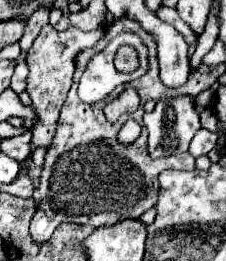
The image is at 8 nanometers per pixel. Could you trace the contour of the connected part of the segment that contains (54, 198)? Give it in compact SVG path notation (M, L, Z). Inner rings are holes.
M128 18L114 20L106 28L106 36L104 36L104 40L100 40L100 46L82 50L74 59L75 71L72 88L60 110L54 140L46 150L40 184L32 194L32 198L36 202L36 212L30 222L30 236L38 244L48 242L52 232L64 222L92 224L92 226L100 228L106 224L122 222L126 218L140 218L158 200L158 174L162 170L194 170L194 156L190 152L152 160L146 150L140 150L140 142L146 142L146 132L142 132L140 140L134 146L128 146L128 148L120 146L116 142L120 122L110 124L102 112L104 104L110 98L106 98L104 102L98 102L98 104L84 104L76 94L78 80L80 80L90 56L102 51L106 44L120 32L138 34L140 28L136 28L132 24L134 22Z

